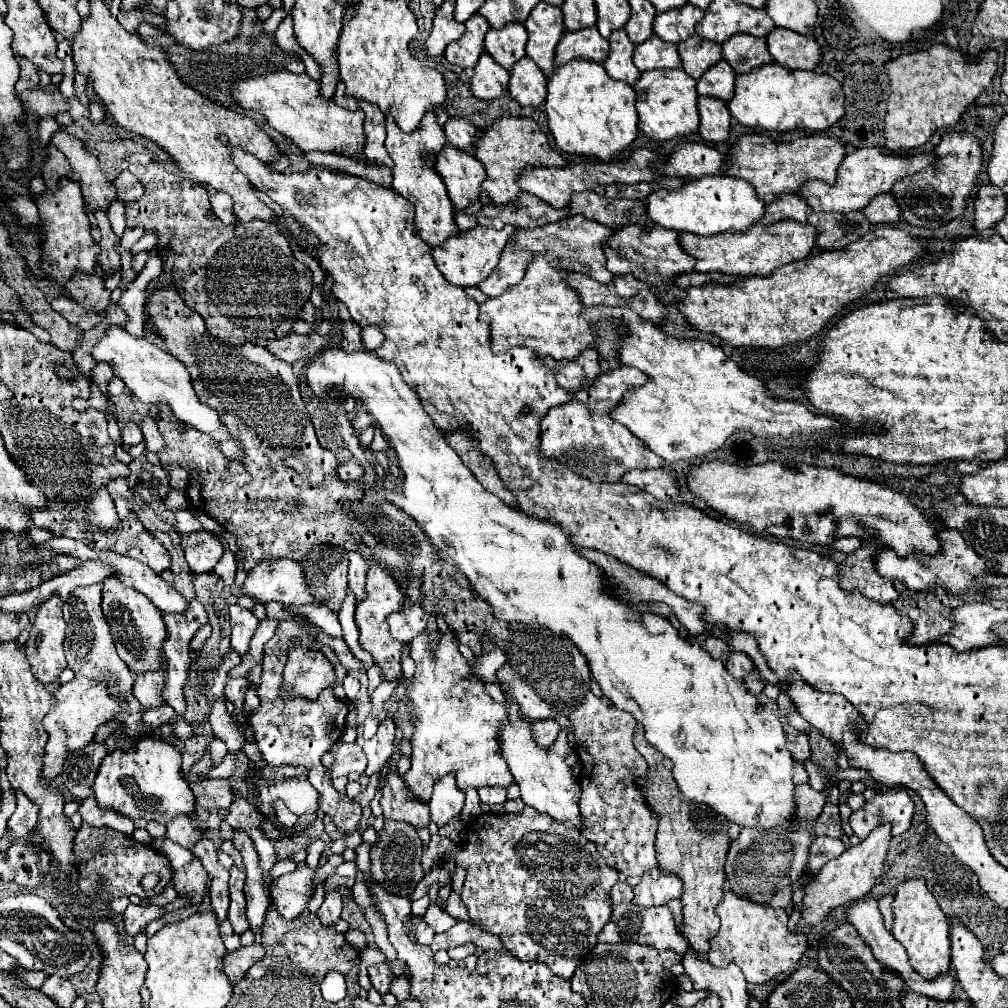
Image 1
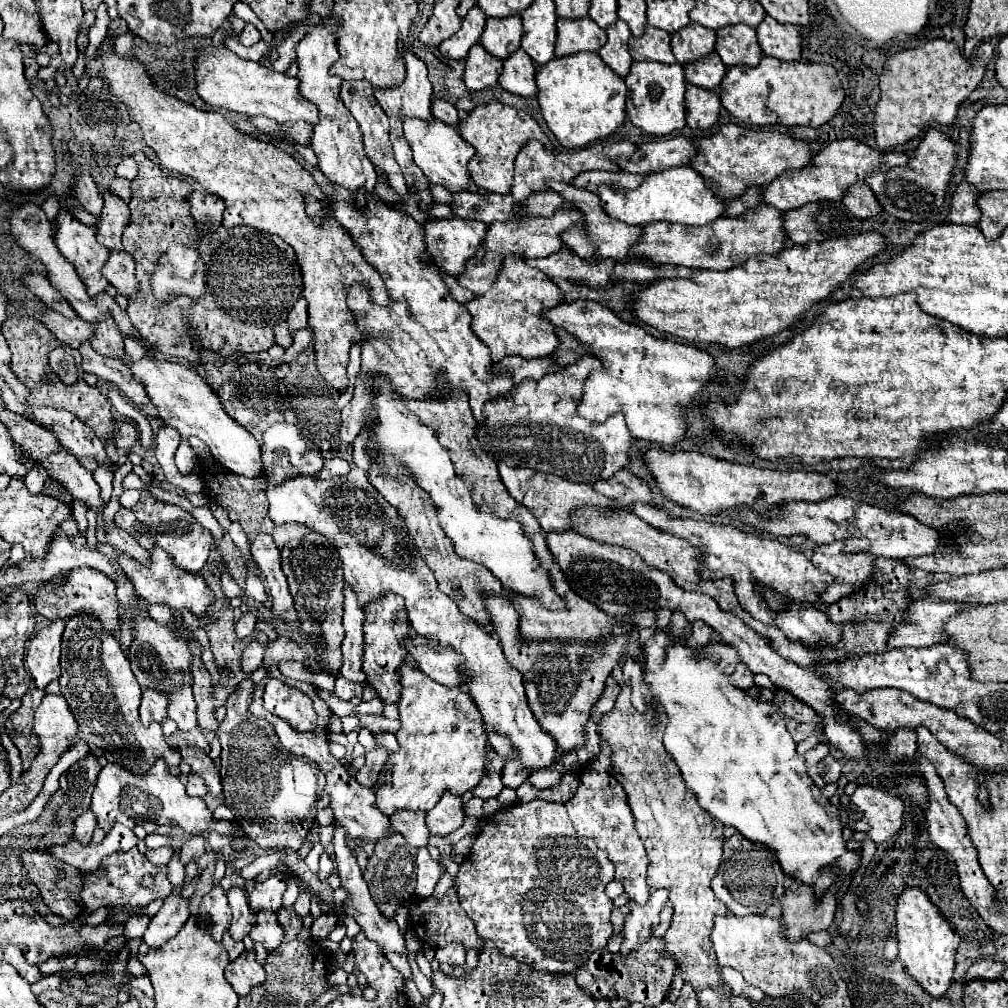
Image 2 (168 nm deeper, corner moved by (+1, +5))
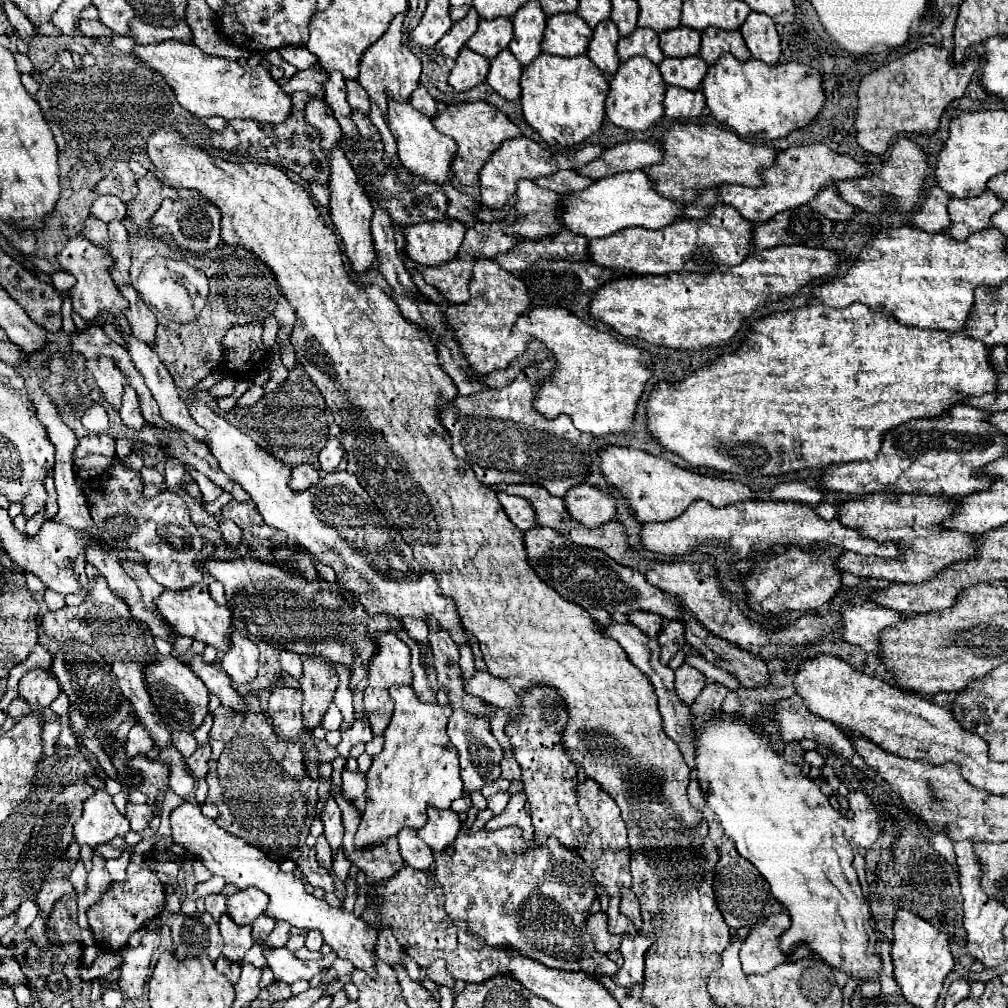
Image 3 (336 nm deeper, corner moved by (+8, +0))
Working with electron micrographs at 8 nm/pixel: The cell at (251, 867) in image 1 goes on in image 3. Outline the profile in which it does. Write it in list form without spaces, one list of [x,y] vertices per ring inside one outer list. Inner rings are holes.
[[[279,948],[279,950],[265,950],[263,952],[269,968],[275,974],[275,980],[279,982],[287,982],[293,984],[297,980],[307,980],[311,982],[315,978],[315,974],[331,968],[333,960],[337,958],[337,954],[331,951],[325,958],[321,960],[297,960],[287,948]]]

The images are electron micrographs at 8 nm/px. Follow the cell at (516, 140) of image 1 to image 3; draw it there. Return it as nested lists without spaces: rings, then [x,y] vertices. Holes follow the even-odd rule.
[[[483,100],[447,106],[443,112],[437,112],[431,118],[431,122],[441,134],[447,134],[457,142],[451,172],[465,186],[479,185],[479,168],[483,166],[483,160],[487,160],[503,140],[521,136],[521,130],[503,112],[499,112],[493,104],[487,104]]]

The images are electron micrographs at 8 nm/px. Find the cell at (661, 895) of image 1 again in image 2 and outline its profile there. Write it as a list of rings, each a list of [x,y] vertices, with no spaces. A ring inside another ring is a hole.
[[[654,889],[646,905],[628,903],[630,915],[626,915],[626,923],[624,923],[624,943],[620,947],[622,955],[640,949],[640,945],[650,937],[652,927],[660,923],[660,911],[666,901],[668,901],[668,891]]]

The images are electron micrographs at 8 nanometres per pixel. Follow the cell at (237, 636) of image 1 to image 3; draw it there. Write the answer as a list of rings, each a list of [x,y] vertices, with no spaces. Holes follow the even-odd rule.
[[[239,630],[231,636],[231,652],[221,660],[221,668],[229,674],[235,684],[247,684],[257,678],[259,650],[257,644],[245,638]]]

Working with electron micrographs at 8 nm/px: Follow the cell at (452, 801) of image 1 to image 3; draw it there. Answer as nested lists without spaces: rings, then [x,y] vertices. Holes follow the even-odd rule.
[[[427,808],[427,824],[417,834],[433,852],[443,852],[453,844],[459,828],[461,820],[457,812]]]

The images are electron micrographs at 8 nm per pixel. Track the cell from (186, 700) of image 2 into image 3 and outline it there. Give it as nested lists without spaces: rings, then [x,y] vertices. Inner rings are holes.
[[[173,732],[171,742],[181,752],[183,758],[189,758],[197,750],[197,742],[195,742],[193,734],[187,734],[187,732]]]

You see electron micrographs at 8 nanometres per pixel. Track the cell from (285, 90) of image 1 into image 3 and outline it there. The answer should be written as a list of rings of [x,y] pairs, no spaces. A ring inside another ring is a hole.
[[[165,40],[149,46],[135,46],[131,52],[137,60],[147,64],[151,70],[159,72],[171,90],[175,92],[179,104],[193,116],[221,116],[225,120],[251,118],[257,122],[283,122],[291,112],[291,96],[287,96],[271,74],[259,64],[255,68],[241,66],[237,62],[209,56],[195,44],[183,44],[179,40]]]

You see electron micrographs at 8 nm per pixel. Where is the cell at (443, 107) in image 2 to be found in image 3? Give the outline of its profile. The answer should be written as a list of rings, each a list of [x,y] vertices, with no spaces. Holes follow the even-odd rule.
[[[419,86],[413,94],[411,94],[411,106],[415,106],[421,114],[425,114],[425,116],[435,116],[437,114],[437,102],[433,100],[433,96],[427,92],[427,88],[425,86]]]

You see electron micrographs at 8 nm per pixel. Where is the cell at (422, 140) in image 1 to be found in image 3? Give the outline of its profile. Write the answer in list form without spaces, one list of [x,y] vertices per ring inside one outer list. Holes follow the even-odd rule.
[[[399,14],[393,18],[393,22],[389,24],[387,32],[379,38],[379,42],[375,42],[365,56],[359,62],[359,84],[367,90],[371,102],[375,102],[383,112],[387,112],[387,92],[391,92],[393,100],[405,102],[409,100],[409,96],[413,94],[413,90],[419,86],[419,76],[421,76],[421,60],[401,42],[401,30],[403,30],[403,20],[405,14]]]

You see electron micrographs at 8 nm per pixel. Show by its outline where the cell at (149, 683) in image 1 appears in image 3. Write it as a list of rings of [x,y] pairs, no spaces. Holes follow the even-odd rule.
[[[137,722],[129,734],[127,734],[127,746],[125,746],[125,752],[127,756],[139,756],[139,754],[145,754],[153,748],[153,740],[149,736],[149,730]]]

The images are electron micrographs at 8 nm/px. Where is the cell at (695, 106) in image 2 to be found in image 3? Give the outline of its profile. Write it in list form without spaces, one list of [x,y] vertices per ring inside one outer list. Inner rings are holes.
[[[667,86],[663,106],[665,106],[665,116],[669,120],[689,120],[701,116],[705,108],[705,96],[701,90]]]

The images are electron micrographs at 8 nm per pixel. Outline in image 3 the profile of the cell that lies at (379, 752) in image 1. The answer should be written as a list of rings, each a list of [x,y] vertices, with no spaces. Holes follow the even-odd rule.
[[[343,774],[343,792],[359,812],[365,808],[365,788],[367,782],[363,774]]]

